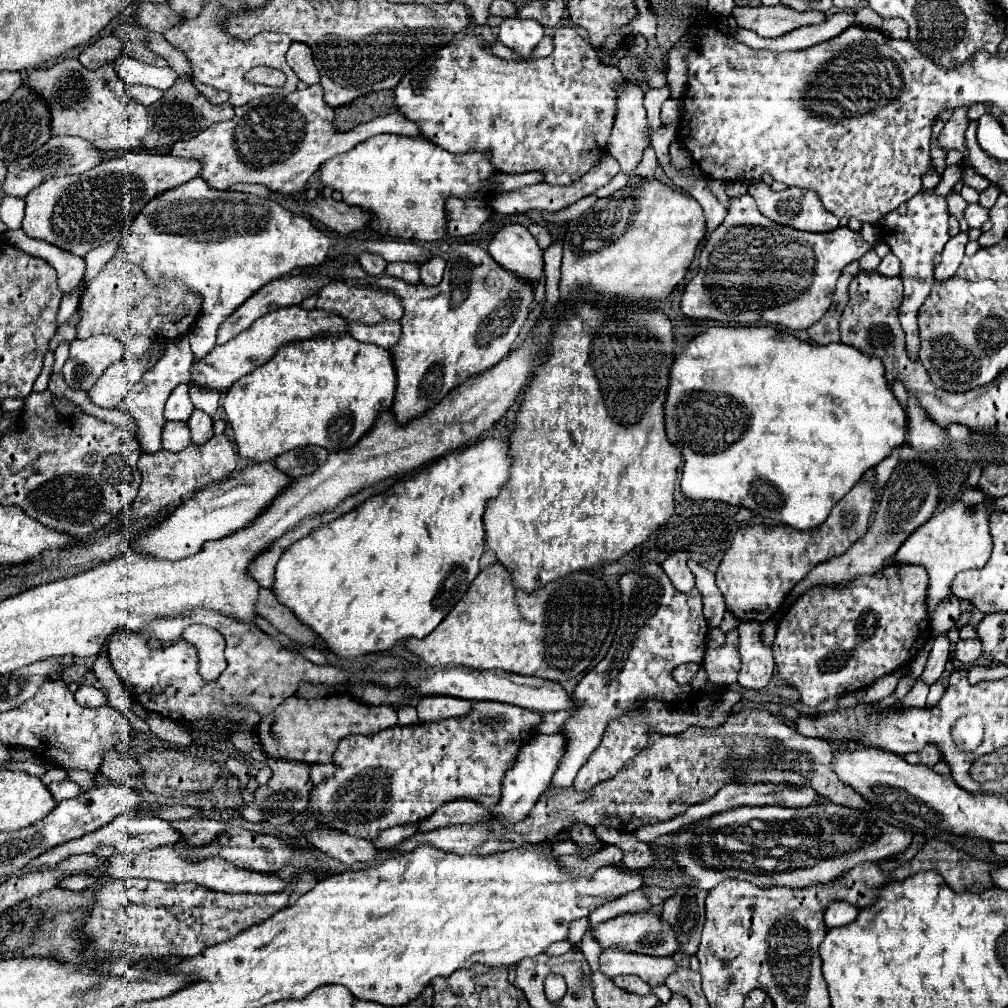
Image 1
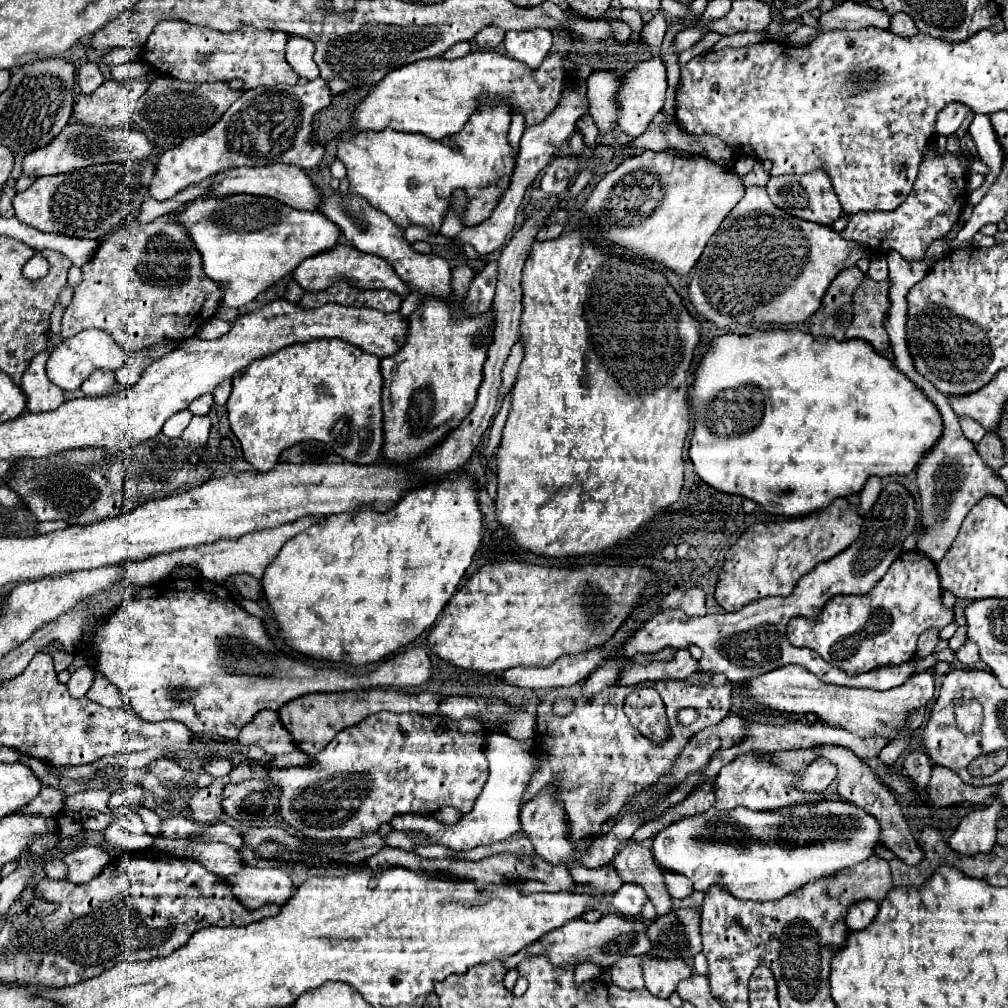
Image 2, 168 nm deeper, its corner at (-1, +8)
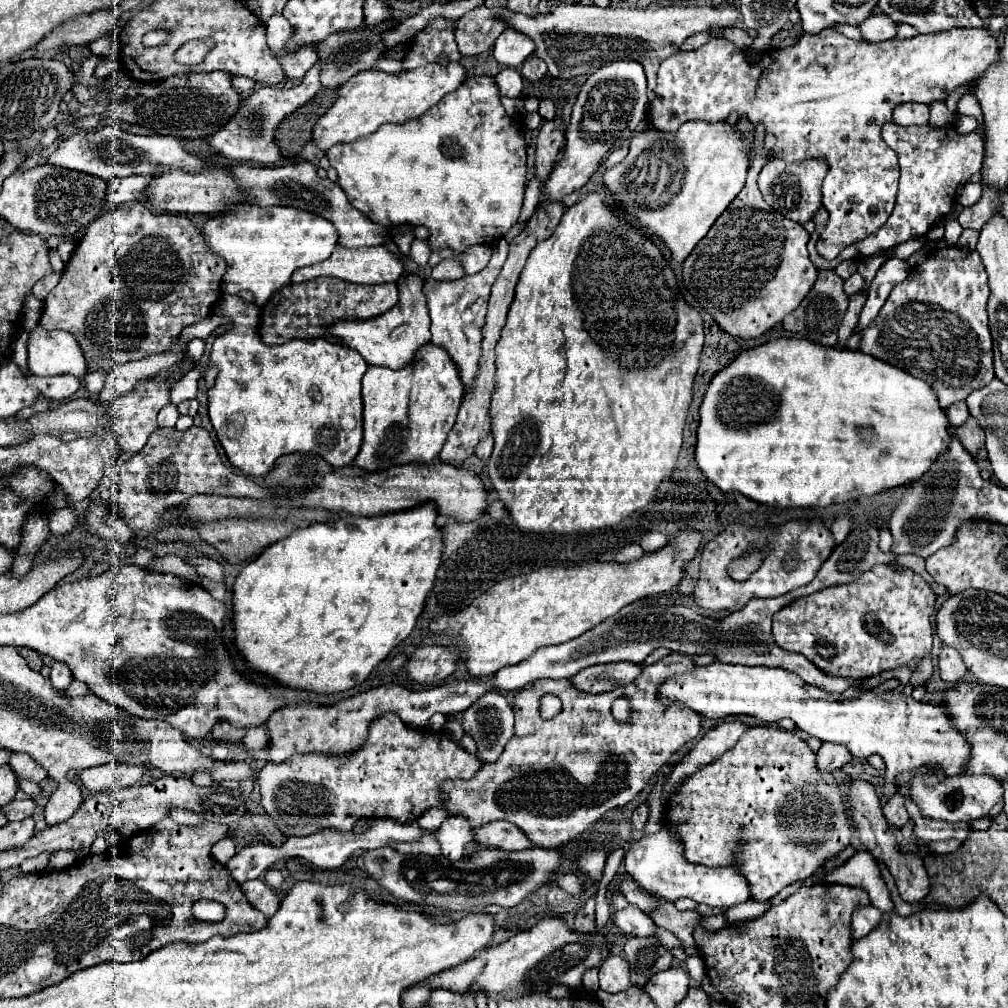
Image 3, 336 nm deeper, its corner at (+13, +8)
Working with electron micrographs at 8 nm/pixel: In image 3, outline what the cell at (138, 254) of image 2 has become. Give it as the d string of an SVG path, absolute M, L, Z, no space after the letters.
M134 202L130 206L118 206L114 210L110 210L108 214L96 218L86 230L84 230L84 236L78 240L76 244L76 250L74 250L74 256L70 258L68 266L64 268L62 272L62 278L58 282L58 286L46 296L44 300L44 308L42 308L42 316L40 316L40 324L46 328L46 330L66 330L70 332L82 352L84 352L84 358L86 358L86 366L88 366L88 372L104 372L104 374L110 374L114 368L118 368L120 364L126 364L126 362L132 362L132 360L142 360L146 356L152 356L152 354L158 354L158 352L166 352L168 346L180 336L180 332L194 324L194 322L200 322L204 318L208 318L214 310L214 306L218 304L218 300L222 298L222 276L226 272L226 262L220 258L220 256L214 256L214 252L206 246L206 242L202 240L202 228L192 222L190 218L186 216L176 216L176 214L154 214L150 208L146 208L142 202Z

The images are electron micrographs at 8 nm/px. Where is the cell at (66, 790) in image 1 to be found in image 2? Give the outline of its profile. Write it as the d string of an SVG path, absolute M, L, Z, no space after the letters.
M42 786L40 794L28 806L24 806L20 812L24 812L24 814L32 814L32 812L60 812L64 808L64 800L66 800L66 794L60 788Z

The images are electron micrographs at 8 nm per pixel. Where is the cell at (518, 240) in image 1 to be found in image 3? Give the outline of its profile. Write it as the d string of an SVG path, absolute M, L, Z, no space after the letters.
M590 192L582 196L574 206L566 208L560 224L550 238L542 240L532 252L522 270L516 286L514 302L508 310L508 320L502 330L502 338L496 348L496 392L492 404L494 416L494 452L486 464L492 488L498 492L500 500L506 504L512 520L518 528L528 532L590 532L616 526L632 512L644 508L652 498L656 488L672 472L680 446L682 432L688 418L688 408L692 404L692 384L698 372L698 360L704 346L704 320L698 310L694 310L678 290L678 280L674 270L668 266L662 250L646 238L646 232L638 228L634 220L614 214L604 194Z

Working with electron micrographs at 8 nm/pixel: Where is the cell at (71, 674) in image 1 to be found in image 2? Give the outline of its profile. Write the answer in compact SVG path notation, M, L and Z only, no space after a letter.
M64 650L54 652L54 654L52 654L52 658L54 658L54 666L56 666L56 670L58 670L58 672L60 672L60 670L68 670L68 668L70 668L70 664L72 664L72 660L74 660L74 656L72 656L72 654L68 654L68 652L64 652Z

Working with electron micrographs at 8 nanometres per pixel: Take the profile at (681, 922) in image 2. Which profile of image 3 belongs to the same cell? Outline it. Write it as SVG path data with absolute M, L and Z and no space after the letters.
M628 938L624 944L624 960L630 966L630 980L636 988L644 990L646 982L672 966L672 954L654 938Z

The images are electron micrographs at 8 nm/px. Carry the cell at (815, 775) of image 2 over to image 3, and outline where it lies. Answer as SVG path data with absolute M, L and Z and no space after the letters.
M824 742L816 756L818 756L818 768L828 770L828 772L838 770L838 768L842 768L844 764L848 764L852 760L852 754L846 746L830 744L830 742Z

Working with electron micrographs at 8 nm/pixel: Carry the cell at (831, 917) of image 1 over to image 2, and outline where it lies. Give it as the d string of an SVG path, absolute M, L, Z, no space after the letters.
M860 900L852 904L844 916L844 922L850 930L864 930L876 916L878 902L874 900Z

